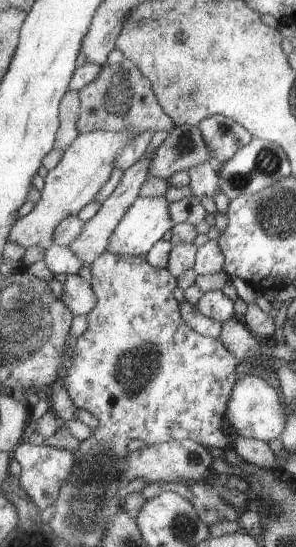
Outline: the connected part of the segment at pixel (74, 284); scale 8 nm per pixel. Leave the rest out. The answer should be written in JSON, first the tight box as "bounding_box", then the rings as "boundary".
{"bounding_box":[63,275,97,316],"boundary":[[[81,275],[66,276],[63,299],[75,316],[88,315],[97,305],[97,294],[92,284],[87,283]]]}

